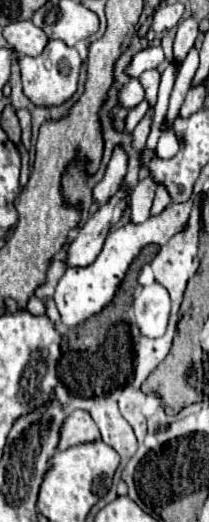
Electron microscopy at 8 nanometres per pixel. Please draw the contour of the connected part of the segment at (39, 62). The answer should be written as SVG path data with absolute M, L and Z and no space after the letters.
M49 40L45 50L39 56L31 56L31 58L21 56L19 66L21 66L21 78L23 78L23 92L37 106L61 104L67 98L71 98L77 90L81 58L75 48L65 46L65 42L61 40Z

